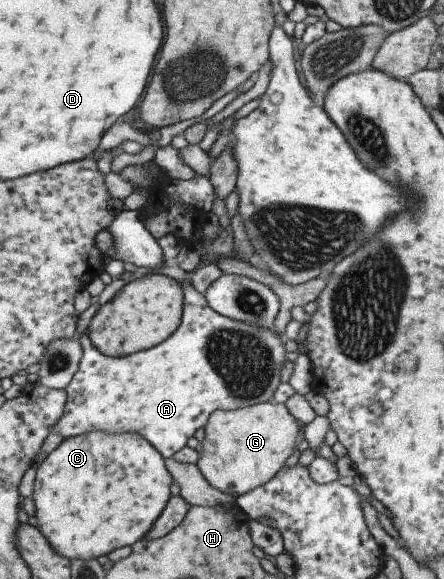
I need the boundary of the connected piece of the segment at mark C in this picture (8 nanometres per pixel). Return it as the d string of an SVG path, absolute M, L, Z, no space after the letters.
M85 433L61 440L37 465L30 497L38 530L49 547L69 561L87 561L95 560L99 555L107 555L119 547L132 546L145 537L169 499L171 482L161 455L135 433Z

